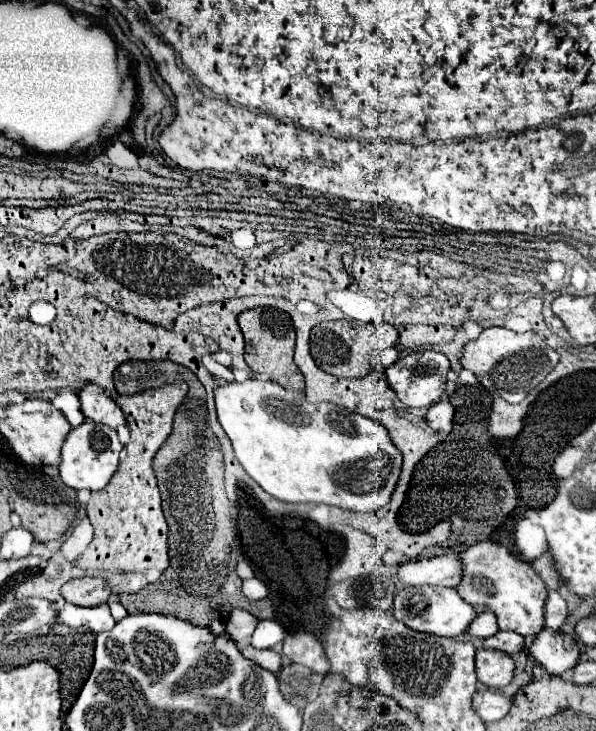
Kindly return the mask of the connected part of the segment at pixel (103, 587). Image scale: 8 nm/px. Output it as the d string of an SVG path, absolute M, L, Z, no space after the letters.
M82 577L82 579L74 579L68 581L62 587L62 597L68 603L74 605L82 605L82 607L96 607L108 601L110 597L110 585L106 579L100 577Z

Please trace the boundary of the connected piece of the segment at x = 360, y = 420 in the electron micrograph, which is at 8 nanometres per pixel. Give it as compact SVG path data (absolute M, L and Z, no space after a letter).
M268 379L224 383L216 387L214 397L218 421L234 445L236 459L268 495L286 503L326 503L360 513L376 511L390 503L402 471L402 453L382 423L334 403L292 405L284 389Z

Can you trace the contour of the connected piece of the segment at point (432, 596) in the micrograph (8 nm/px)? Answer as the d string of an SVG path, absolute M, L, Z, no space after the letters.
M420 585L420 587L402 587L394 597L394 617L408 623L408 627L414 627L416 631L428 631L432 635L440 637L458 637L468 631L468 625L476 619L476 611L470 603L466 603L456 589L446 587L432 587L432 585Z

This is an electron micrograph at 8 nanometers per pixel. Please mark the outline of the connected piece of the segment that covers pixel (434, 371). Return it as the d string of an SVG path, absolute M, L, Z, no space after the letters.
M416 351L386 369L390 387L398 393L398 399L408 407L430 407L442 399L446 389L446 375L450 371L450 361L446 355L436 351Z

